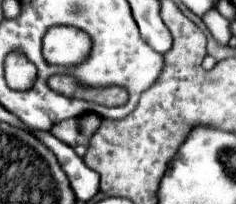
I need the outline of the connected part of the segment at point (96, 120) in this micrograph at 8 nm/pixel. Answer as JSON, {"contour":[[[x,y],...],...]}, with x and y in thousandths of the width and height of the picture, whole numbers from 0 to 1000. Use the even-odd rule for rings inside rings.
{"contour":[[[398,554],[356,564],[356,574],[339,574],[331,593],[339,593],[339,662],[347,662],[347,681],[364,681],[364,691],[398,662],[398,642],[415,632],[415,613],[432,603],[432,583],[424,583],[415,564],[398,564]]]}

